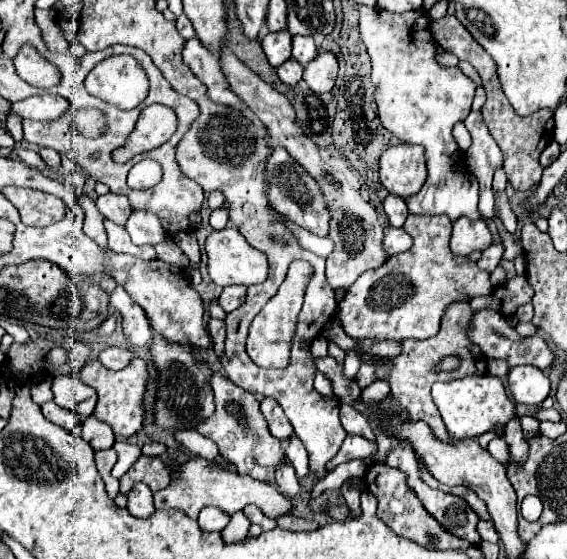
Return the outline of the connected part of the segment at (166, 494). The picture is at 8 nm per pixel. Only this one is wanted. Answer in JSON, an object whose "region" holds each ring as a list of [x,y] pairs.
{"region":[[[193,457],[187,463],[175,467],[171,471],[171,483],[153,493],[155,497],[155,507],[159,509],[169,509],[169,507],[177,507],[183,509],[191,519],[197,519],[197,513],[207,507],[219,507],[225,513],[233,515],[235,511],[241,511],[245,505],[257,505],[267,517],[279,517],[285,515],[291,509],[291,499],[283,497],[283,493],[279,493],[273,485],[263,483],[263,481],[255,481],[251,477],[239,477],[237,473],[231,471],[221,471],[221,467],[217,463],[211,463],[207,459],[201,457]]]}

